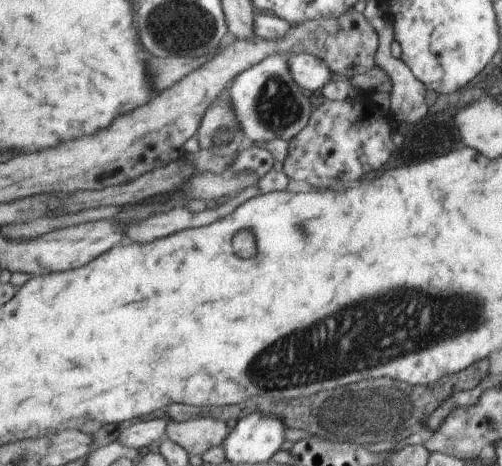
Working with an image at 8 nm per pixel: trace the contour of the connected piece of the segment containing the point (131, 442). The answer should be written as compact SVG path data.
M163 418L148 419L148 421L131 421L126 428L115 434L116 440L124 447L147 447L150 443L162 439L166 434L167 421Z

